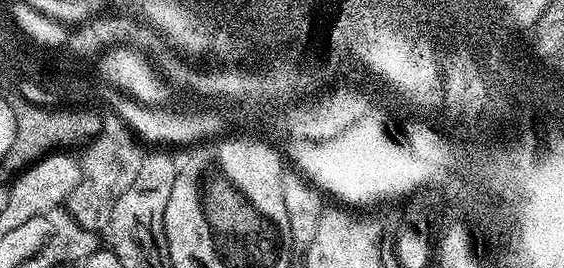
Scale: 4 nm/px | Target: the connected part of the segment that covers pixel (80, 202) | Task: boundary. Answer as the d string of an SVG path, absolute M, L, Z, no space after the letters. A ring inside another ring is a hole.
M108 135L97 136L83 149L85 152L84 156L82 155L82 175L78 186L74 186L66 201L68 215L87 232L99 233L107 229L114 202L118 202L118 198L122 198L122 194L126 194L126 190L134 186L142 166L146 163L146 156L142 150L144 148L138 143L135 135Z

